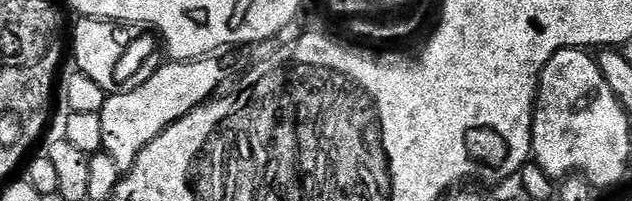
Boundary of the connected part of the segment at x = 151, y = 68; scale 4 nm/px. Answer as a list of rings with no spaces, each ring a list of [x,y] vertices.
[[[86,17],[78,22],[73,29],[76,68],[83,75],[95,79],[95,83],[99,83],[106,94],[126,93],[135,91],[135,87],[143,87],[143,83],[147,83],[147,79],[151,79],[151,75],[155,75],[155,71],[163,63],[158,38],[146,26],[102,21],[100,17]]]

